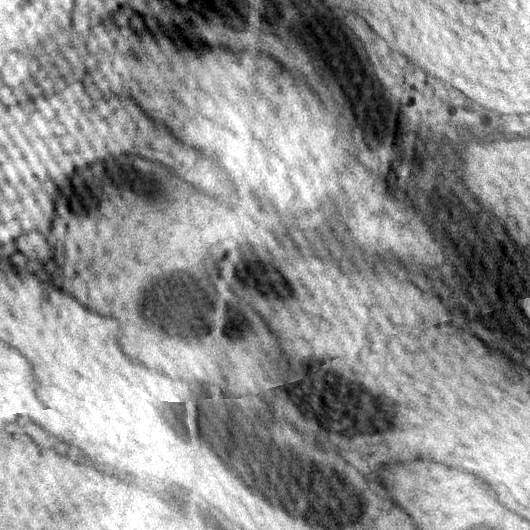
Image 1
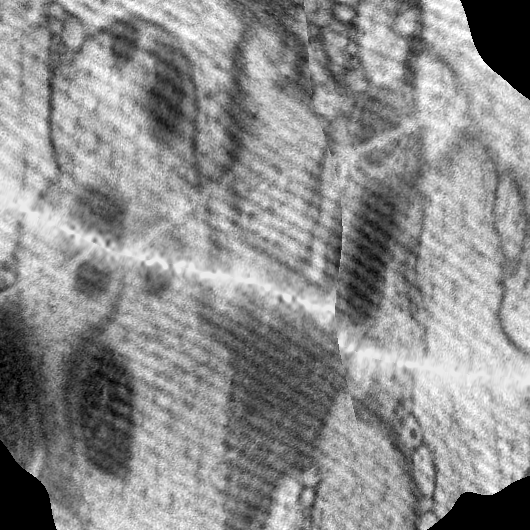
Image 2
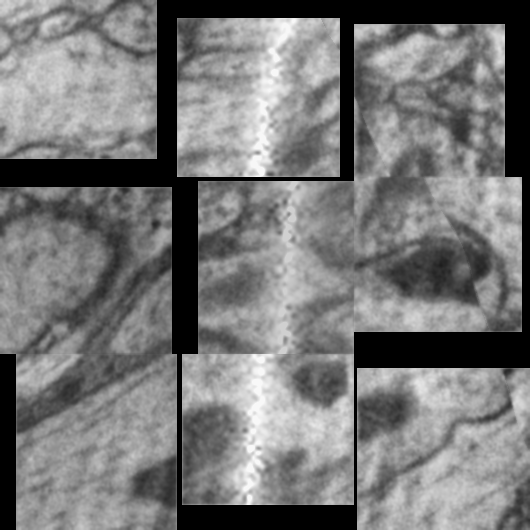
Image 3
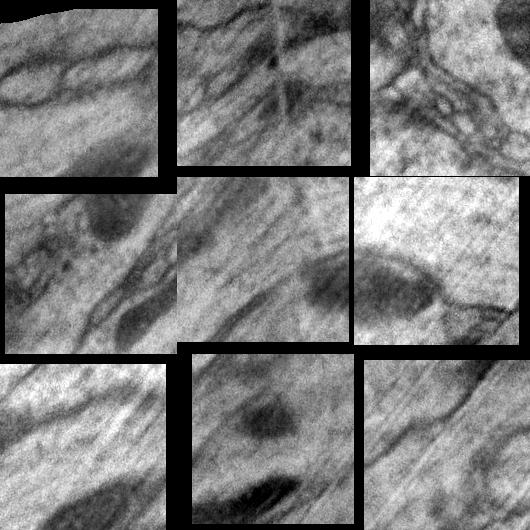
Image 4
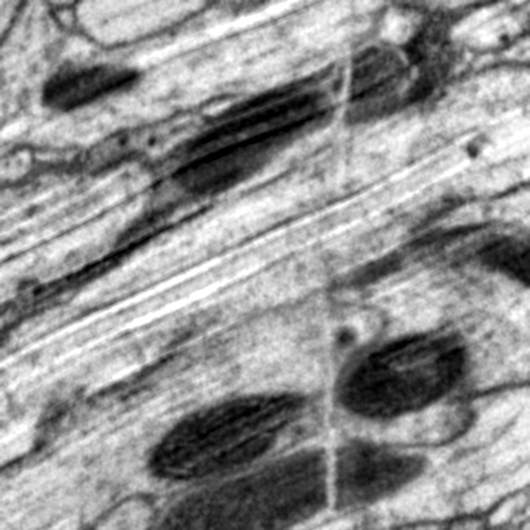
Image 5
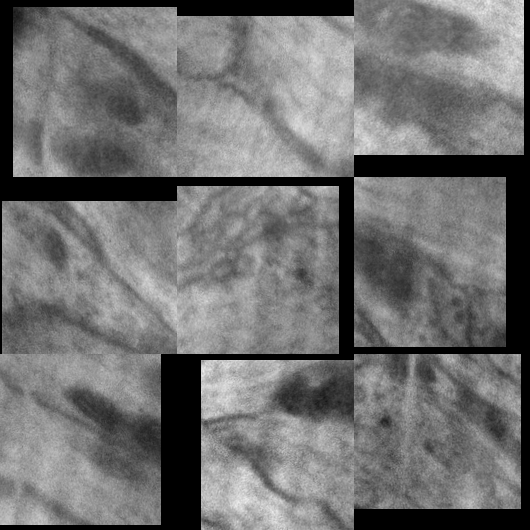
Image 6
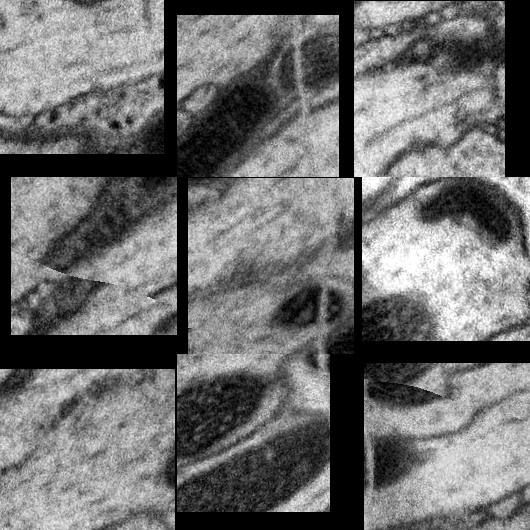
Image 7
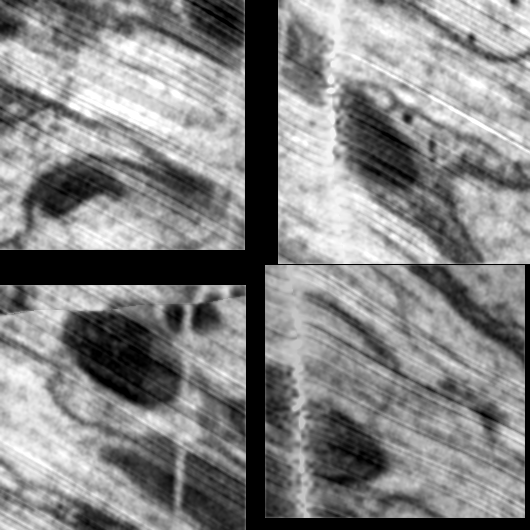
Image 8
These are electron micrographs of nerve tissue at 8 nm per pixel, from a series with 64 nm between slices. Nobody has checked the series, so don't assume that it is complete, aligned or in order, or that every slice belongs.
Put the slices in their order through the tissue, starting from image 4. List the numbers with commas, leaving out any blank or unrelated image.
4, 6, 3, 2, 1, 7, 8, 5

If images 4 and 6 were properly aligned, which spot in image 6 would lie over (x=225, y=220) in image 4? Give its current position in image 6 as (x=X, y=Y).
(x=472, y=483)

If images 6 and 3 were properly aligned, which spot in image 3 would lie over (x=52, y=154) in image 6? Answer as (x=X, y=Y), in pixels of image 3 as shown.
(x=345, y=388)

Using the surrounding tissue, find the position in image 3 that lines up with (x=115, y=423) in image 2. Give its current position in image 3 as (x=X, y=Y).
(x=191, y=439)

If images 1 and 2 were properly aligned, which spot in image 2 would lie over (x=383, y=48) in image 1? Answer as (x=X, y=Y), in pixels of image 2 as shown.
(x=410, y=268)

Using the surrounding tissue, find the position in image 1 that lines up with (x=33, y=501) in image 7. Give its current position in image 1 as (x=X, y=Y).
(x=510, y=440)

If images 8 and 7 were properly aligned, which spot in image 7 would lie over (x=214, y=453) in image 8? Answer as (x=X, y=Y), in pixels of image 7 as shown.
(x=299, y=413)

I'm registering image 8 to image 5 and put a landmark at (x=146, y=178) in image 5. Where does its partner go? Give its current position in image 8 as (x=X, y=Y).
(x=445, y=178)

